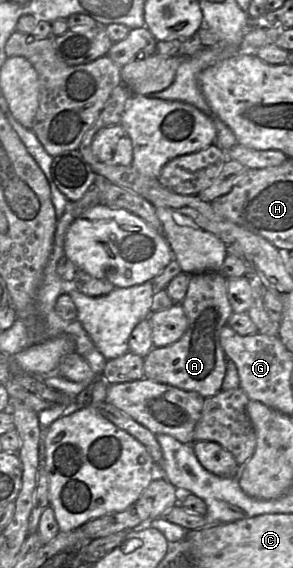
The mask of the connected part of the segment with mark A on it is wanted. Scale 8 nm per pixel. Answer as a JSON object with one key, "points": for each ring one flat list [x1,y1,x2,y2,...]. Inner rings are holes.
{"points":[[219,272,191,275,181,306,188,321,184,335,169,346,152,348,143,359,144,378,209,398,222,391,226,374,228,359,220,343,220,333,233,314,228,300,227,279]]}

